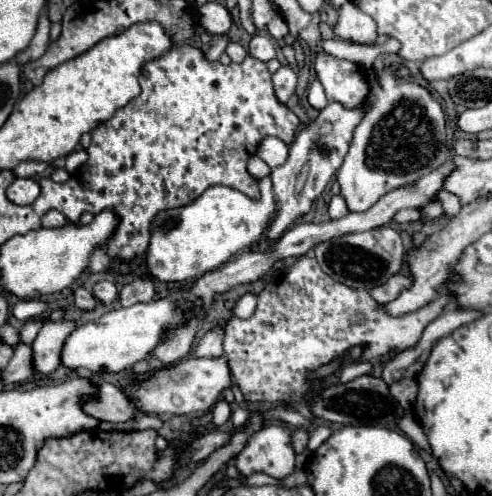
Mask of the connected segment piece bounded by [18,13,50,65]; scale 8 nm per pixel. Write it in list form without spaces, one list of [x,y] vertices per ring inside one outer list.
[[[42,13],[40,21],[38,21],[38,29],[36,29],[36,35],[32,37],[28,49],[24,49],[20,55],[18,55],[18,63],[24,65],[24,63],[30,63],[38,57],[42,57],[48,49],[48,43],[50,43],[50,19],[46,13]]]

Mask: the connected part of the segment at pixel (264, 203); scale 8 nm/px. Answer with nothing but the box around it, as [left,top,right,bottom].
[148,177,276,281]

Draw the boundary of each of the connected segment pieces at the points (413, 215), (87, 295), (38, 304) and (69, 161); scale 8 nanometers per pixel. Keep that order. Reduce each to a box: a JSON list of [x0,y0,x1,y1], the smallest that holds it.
[[392,209,420,223],[74,287,96,311],[11,300,48,321],[66,149,86,173]]

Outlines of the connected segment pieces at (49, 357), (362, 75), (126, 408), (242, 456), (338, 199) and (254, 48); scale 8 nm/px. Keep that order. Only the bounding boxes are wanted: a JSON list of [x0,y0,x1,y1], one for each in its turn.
[[32,321,76,375],[314,53,370,109],[84,383,140,423],[235,423,294,479],[330,195,348,219],[250,35,276,61]]

